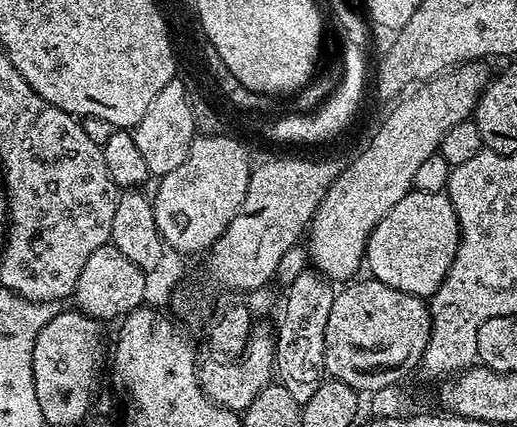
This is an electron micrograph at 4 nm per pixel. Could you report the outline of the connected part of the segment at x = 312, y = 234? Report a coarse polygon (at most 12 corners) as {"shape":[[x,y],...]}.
{"shape":[[480,60],[405,93],[306,231],[348,280],[416,169],[490,81]]}

